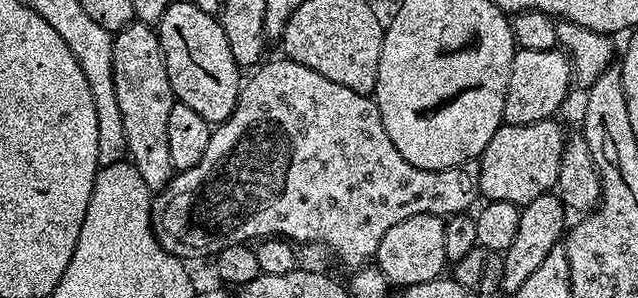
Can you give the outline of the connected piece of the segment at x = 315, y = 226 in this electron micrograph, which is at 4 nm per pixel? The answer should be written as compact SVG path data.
M289 59L281 60L270 62L267 60L251 72L255 73L247 81L245 78L244 84L238 90L238 102L232 115L211 132L208 147L204 151L204 159L200 159L200 163L196 163L196 167L175 172L170 185L153 198L150 206L150 222L154 224L154 234L173 257L189 259L189 257L208 256L207 258L209 258L229 245L250 243L255 239L289 239L294 243L319 241L324 248L331 249L344 264L350 265L349 267L362 267L369 262L366 261L369 257L371 260L377 254L380 239L384 239L384 231L388 231L388 227L396 227L396 223L404 223L404 219L412 219L412 215L431 213L445 219L455 213L466 213L469 210L468 207L473 203L474 197L479 196L480 167L477 160L471 159L464 162L463 165L447 169L412 167L412 163L408 163L408 159L404 159L404 155L400 155L400 151L396 151L392 139L388 139L388 135L384 131L384 123L380 119L378 105L374 102L373 96L348 91L348 87L340 87L340 83L332 83L332 79L324 79L324 75L320 75L300 63Z

